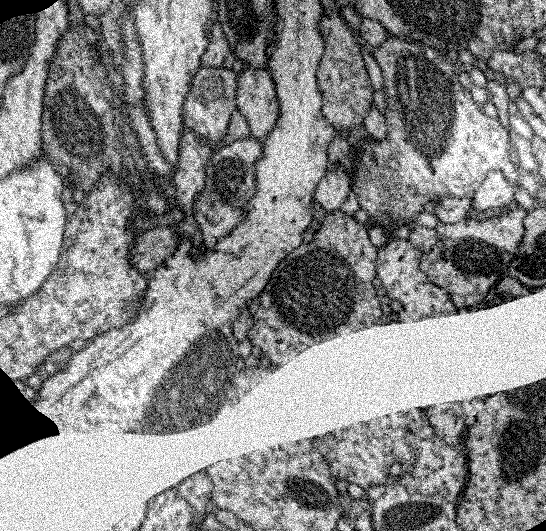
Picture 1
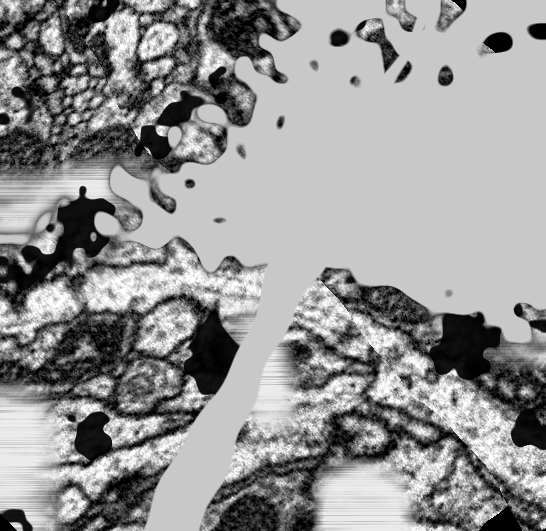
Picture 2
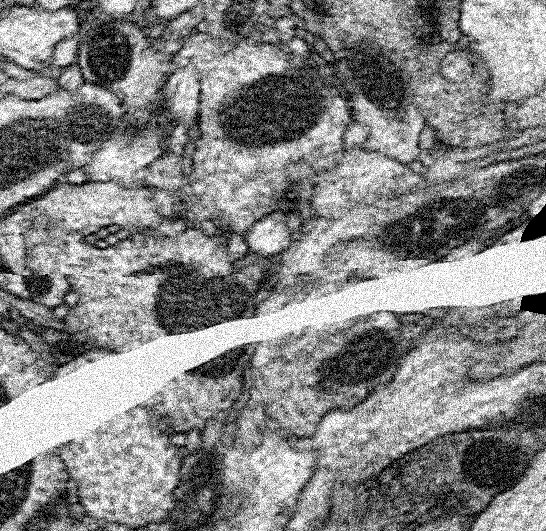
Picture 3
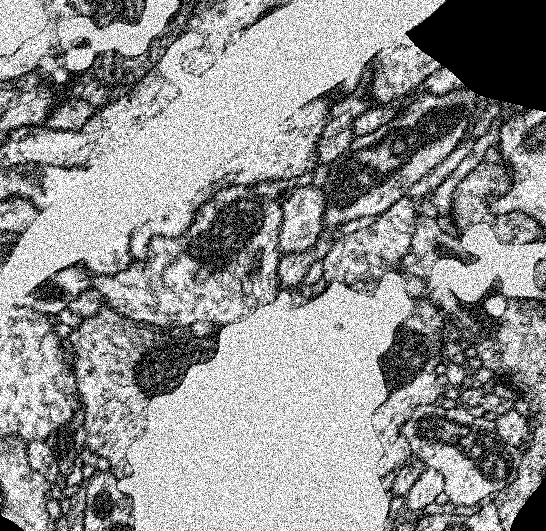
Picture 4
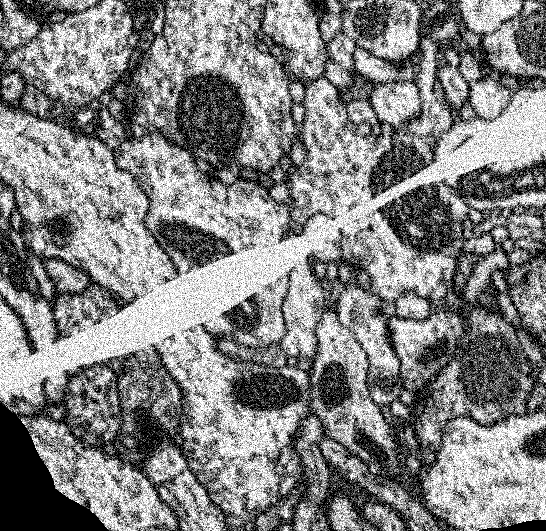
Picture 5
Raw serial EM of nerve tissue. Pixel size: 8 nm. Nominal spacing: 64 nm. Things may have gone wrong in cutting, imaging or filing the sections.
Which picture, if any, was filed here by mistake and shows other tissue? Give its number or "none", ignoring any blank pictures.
none

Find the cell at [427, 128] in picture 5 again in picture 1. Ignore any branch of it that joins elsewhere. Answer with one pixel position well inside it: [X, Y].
[442, 139]

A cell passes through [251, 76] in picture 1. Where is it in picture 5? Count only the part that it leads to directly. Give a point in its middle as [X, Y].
[304, 304]

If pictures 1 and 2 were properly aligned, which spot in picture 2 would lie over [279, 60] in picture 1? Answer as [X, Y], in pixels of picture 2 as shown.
[119, 312]

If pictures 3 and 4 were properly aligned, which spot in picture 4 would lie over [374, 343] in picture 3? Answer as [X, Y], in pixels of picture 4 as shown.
[251, 217]

